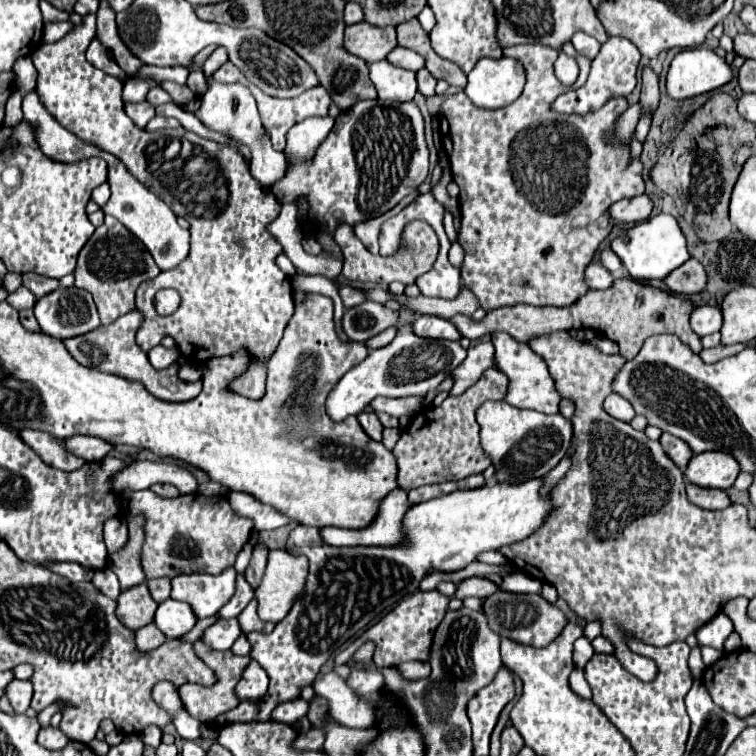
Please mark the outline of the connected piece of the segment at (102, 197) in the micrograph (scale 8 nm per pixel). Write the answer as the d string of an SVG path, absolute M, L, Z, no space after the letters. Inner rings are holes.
M105 182L105 184L101 184L101 186L97 186L95 190L93 190L93 200L103 208L105 206L105 202L109 200L109 196L111 196L111 192L109 192L109 184Z

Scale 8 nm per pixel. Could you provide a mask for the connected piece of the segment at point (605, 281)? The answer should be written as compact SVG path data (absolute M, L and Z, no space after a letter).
M595 258L595 260L589 264L589 270L585 270L585 280L589 282L589 288L591 288L591 290L607 290L607 288L613 284L615 276L613 276L609 270L605 270L605 268L601 266L601 262Z

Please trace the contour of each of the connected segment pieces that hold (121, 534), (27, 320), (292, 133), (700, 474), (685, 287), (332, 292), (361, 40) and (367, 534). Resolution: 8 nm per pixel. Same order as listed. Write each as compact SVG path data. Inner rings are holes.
M111 518L105 522L105 544L109 554L119 552L127 544L127 520L125 518Z
M29 308L29 310L21 310L21 312L19 312L19 318L21 318L21 324L23 324L27 330L39 332L39 324L37 324L37 320L35 320L31 308Z
M331 116L307 118L307 120L299 122L287 134L285 152L289 152L289 156L301 158L301 160L311 158L315 154L315 148L319 146L319 142L327 138L331 128L333 128L333 118Z
M713 450L695 454L689 462L685 478L697 486L727 490L733 486L739 472L741 472L739 462L731 454Z
M691 258L689 262L685 262L677 270L673 270L673 274L669 274L669 278L665 278L665 282L667 282L669 290L691 296L705 288L707 274L705 274L703 264L697 258Z
M297 275L293 281L300 290L309 293L318 293L329 296L334 301L334 322L340 340L347 340L342 330L341 319L345 313L345 307L333 282L324 276Z
M359 22L353 26L347 26L345 30L345 48L363 58L367 64L385 60L387 54L397 46L395 28L379 28L369 22Z
M393 490L393 494L383 500L373 526L365 530L345 530L327 526L319 530L321 540L329 546L403 546L407 542L403 518L409 506L411 502L407 500L407 492Z

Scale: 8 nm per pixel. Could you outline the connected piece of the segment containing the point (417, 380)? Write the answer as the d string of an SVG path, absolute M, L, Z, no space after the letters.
M403 324L397 330L397 338L389 346L369 352L369 356L363 362L351 368L333 386L325 402L327 416L333 422L343 422L351 414L361 414L363 408L367 408L377 396L425 396L427 392L437 390L437 386L465 360L465 356L467 350L463 350L459 342L417 338L411 330L411 324Z

